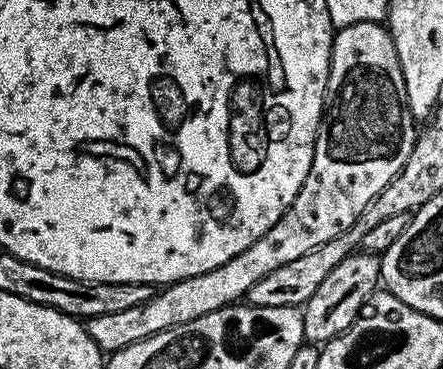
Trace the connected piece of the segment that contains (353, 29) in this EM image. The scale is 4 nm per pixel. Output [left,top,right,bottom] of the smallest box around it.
[86,23,417,353]

